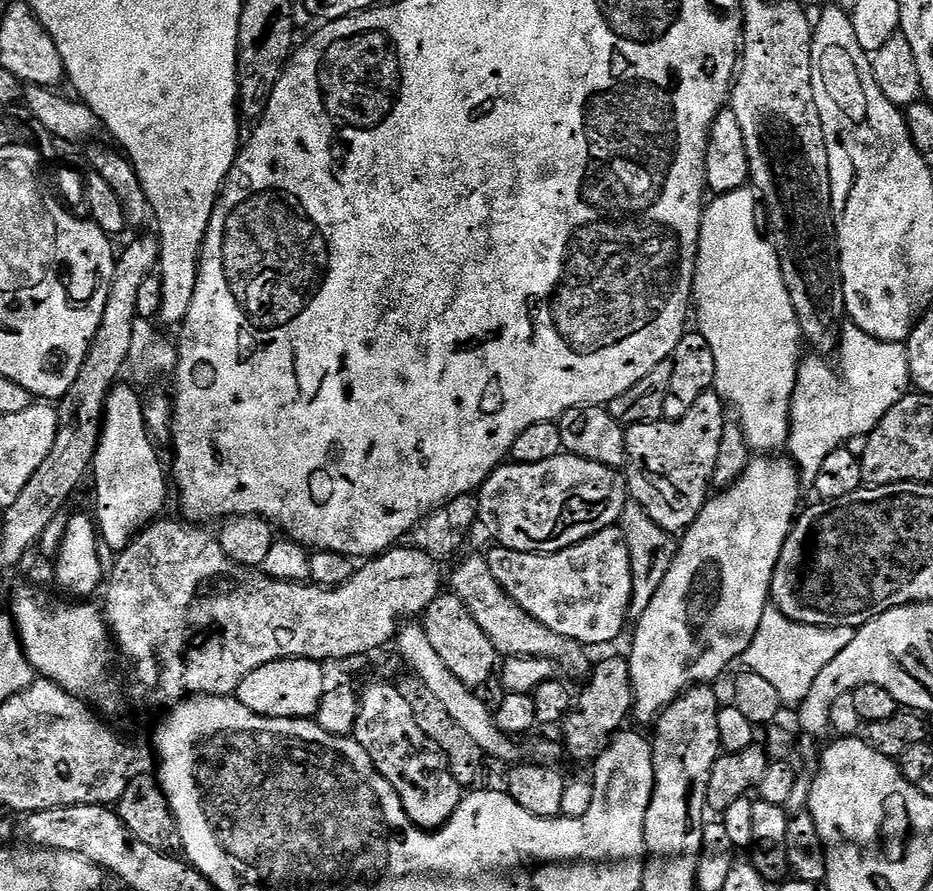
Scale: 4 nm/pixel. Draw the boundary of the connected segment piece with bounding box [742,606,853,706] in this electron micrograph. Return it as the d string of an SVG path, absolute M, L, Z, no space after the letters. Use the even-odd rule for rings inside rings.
M770 606L762 614L762 622L743 654L742 664L754 674L762 674L778 690L781 701L785 705L799 706L810 694L810 686L814 686L814 678L822 674L825 666L830 666L846 646L850 646L853 629L851 628L819 628L809 624L799 624L786 618L775 606Z

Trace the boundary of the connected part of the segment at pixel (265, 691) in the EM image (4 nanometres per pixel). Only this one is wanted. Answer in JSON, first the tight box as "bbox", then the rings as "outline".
{"bbox":[234,660,326,720],"outline":[[[275,660],[266,666],[258,666],[246,678],[242,678],[240,689],[234,696],[242,701],[254,714],[270,718],[294,718],[303,720],[315,717],[326,691],[324,672],[314,660]]]}

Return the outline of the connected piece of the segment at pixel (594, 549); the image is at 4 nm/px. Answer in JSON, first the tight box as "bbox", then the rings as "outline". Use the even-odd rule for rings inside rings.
{"bbox":[487,526,632,644],"outline":[[[613,526],[570,546],[561,552],[519,552],[499,546],[487,553],[488,565],[494,578],[506,590],[510,598],[526,614],[538,618],[542,626],[554,630],[554,634],[562,634],[580,644],[608,644],[616,640],[629,623],[628,608],[632,604],[632,574],[630,572],[630,550],[626,546],[626,538],[618,526]]]}

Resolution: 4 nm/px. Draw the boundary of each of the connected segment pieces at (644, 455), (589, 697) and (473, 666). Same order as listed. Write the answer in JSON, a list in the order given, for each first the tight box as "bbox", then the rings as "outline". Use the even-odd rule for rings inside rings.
[{"bbox":[624,390,726,534],"outline":[[[710,390],[694,402],[694,406],[680,420],[659,420],[653,424],[629,424],[624,437],[628,462],[626,465],[626,479],[628,481],[628,494],[636,500],[662,526],[662,530],[673,534],[683,533],[698,518],[704,509],[704,501],[709,499],[712,475],[718,459],[719,446],[722,443],[723,428],[726,423],[726,405],[724,399]]]},{"bbox":[562,655,633,762],"outline":[[[623,655],[608,656],[601,664],[597,663],[593,667],[588,682],[578,692],[572,705],[572,713],[562,725],[562,744],[567,755],[569,752],[576,760],[592,762],[608,749],[612,737],[625,727],[624,719],[633,715],[631,666]]]},{"bbox":[422,594,498,690],"outline":[[[441,594],[435,602],[424,611],[422,625],[430,643],[434,646],[435,653],[442,657],[442,662],[450,666],[450,674],[458,678],[467,688],[480,690],[480,687],[492,676],[492,671],[497,671],[498,654],[482,634],[482,626],[474,620],[470,610],[455,596],[455,594]],[[448,595],[448,596],[447,596]],[[497,660],[497,664],[496,664]]]}]

